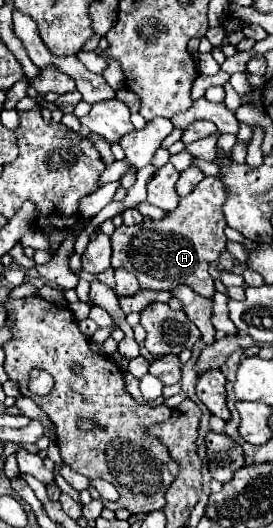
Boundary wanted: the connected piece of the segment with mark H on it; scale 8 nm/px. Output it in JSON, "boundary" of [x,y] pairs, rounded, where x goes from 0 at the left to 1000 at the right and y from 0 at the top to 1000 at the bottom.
{"boundary":[[[788,333],[744,337],[744,345],[707,360],[707,367],[678,371],[656,379],[656,390],[604,409],[597,417],[524,417],[516,424],[443,424],[421,432],[407,443],[407,462],[414,462],[414,485],[407,485],[407,504],[414,508],[458,508],[473,511],[531,549],[626,549],[648,542],[648,534],[685,538],[707,545],[722,557],[773,564],[788,557],[780,527],[766,519],[766,504],[795,500],[802,481],[824,473],[832,447],[824,447],[824,409],[810,402],[810,386],[824,383],[824,352],[810,352],[810,341]]]}

